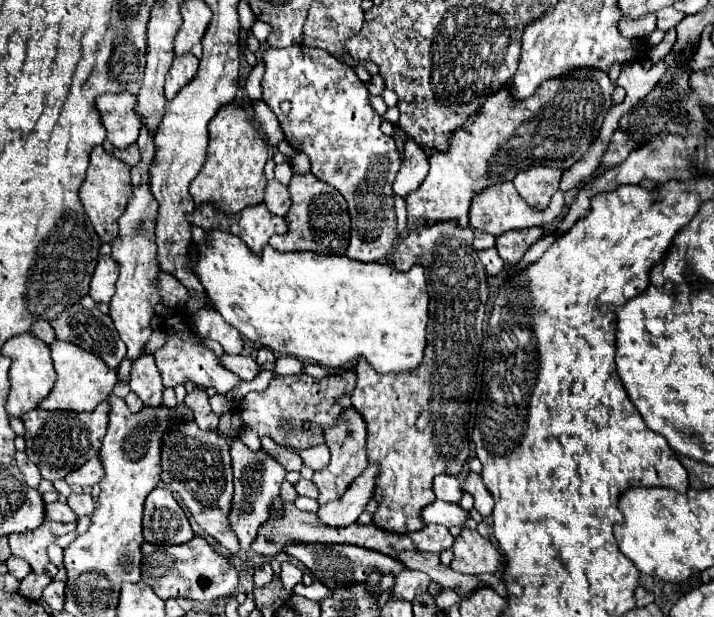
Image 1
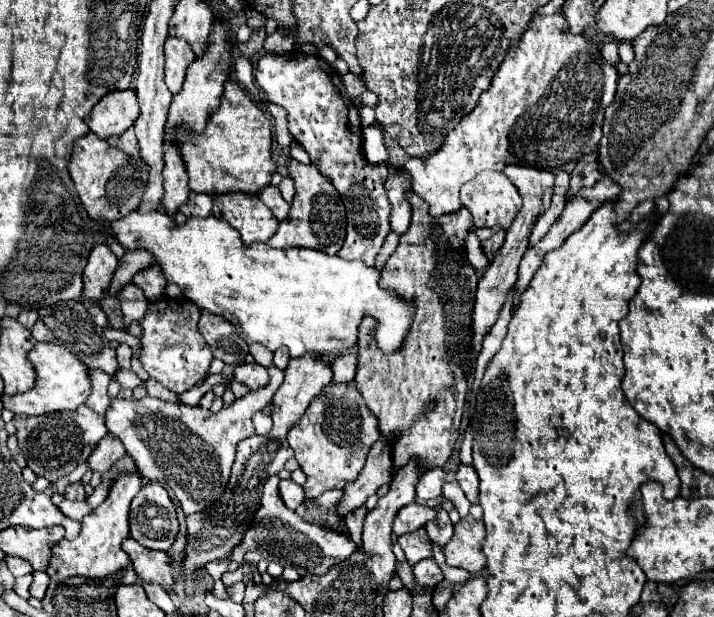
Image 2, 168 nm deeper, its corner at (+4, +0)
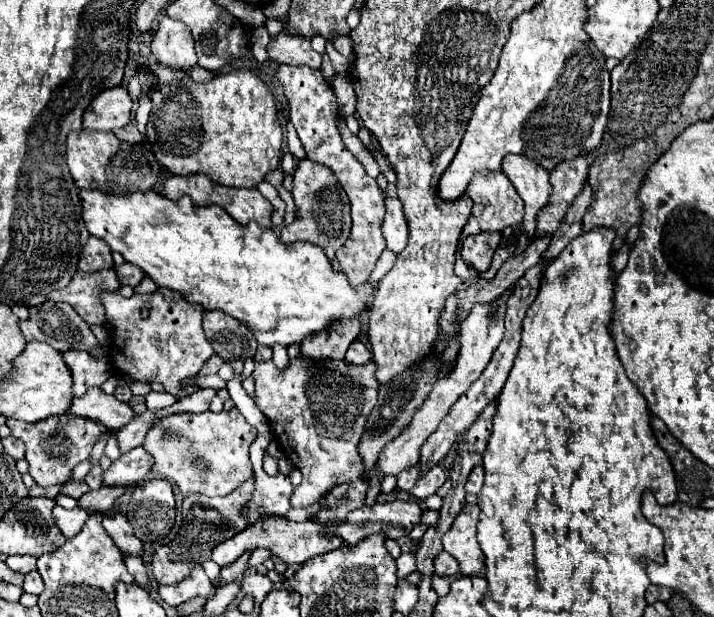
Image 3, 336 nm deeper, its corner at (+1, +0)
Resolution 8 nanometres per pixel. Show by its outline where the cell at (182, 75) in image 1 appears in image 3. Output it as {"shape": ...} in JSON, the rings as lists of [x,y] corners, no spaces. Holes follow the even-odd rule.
{"shape":[[[167,15],[161,17],[159,29],[151,41],[153,57],[171,69],[191,69],[197,65],[197,55],[193,49],[193,37],[181,21],[173,21]]]}

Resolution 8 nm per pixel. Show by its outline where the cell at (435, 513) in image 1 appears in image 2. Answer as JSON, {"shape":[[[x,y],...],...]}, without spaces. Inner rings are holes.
{"shape":[[[416,501],[410,505],[404,505],[396,517],[394,517],[394,535],[404,535],[410,531],[416,531],[420,527],[424,527],[428,521],[436,519],[436,511],[418,505]]]}

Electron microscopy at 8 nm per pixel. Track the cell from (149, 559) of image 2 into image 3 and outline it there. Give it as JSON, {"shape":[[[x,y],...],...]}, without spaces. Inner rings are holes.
{"shape":[[[115,515],[113,519],[105,517],[103,519],[103,527],[107,529],[107,533],[115,541],[115,545],[121,549],[121,553],[137,555],[137,557],[143,555],[143,543],[135,537],[131,525],[125,521],[123,515]]]}

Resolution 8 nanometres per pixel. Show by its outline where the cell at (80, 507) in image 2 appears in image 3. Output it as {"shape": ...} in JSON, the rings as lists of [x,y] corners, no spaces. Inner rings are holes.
{"shape":[[[99,487],[97,491],[89,491],[79,499],[79,507],[89,511],[89,513],[105,513],[109,511],[115,501],[125,493],[127,489],[109,489],[109,487]]]}

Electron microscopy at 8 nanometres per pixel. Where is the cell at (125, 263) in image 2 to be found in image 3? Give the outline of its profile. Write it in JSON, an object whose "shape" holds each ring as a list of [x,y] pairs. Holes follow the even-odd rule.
{"shape":[[[103,269],[97,273],[77,271],[65,289],[51,293],[47,299],[69,303],[77,309],[77,313],[81,313],[81,317],[85,317],[85,321],[89,321],[89,325],[101,325],[105,323],[105,307],[101,305],[101,295],[115,293],[119,287],[121,283],[115,269]]]}

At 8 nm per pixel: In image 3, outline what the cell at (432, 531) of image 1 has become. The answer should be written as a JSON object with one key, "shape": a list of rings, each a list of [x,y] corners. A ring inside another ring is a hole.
{"shape":[[[411,551],[401,553],[401,557],[397,559],[397,575],[403,579],[413,571],[415,571],[415,555]]]}

